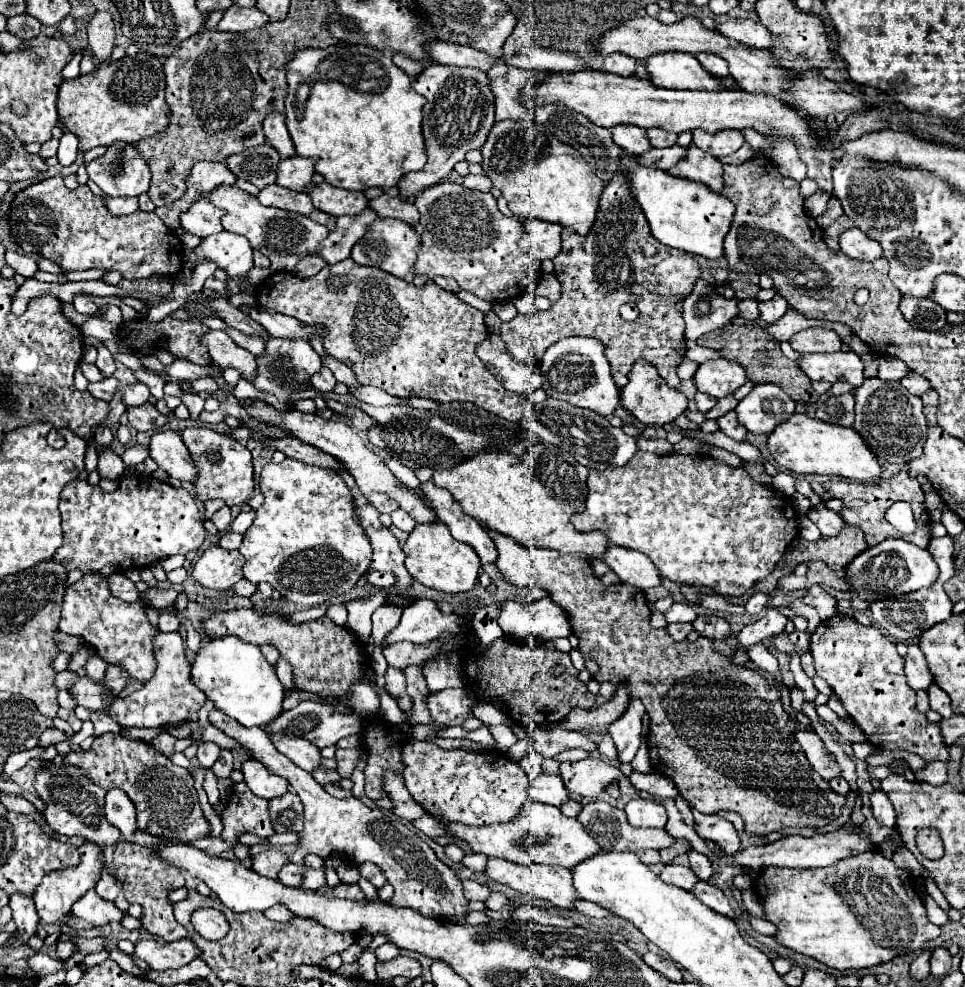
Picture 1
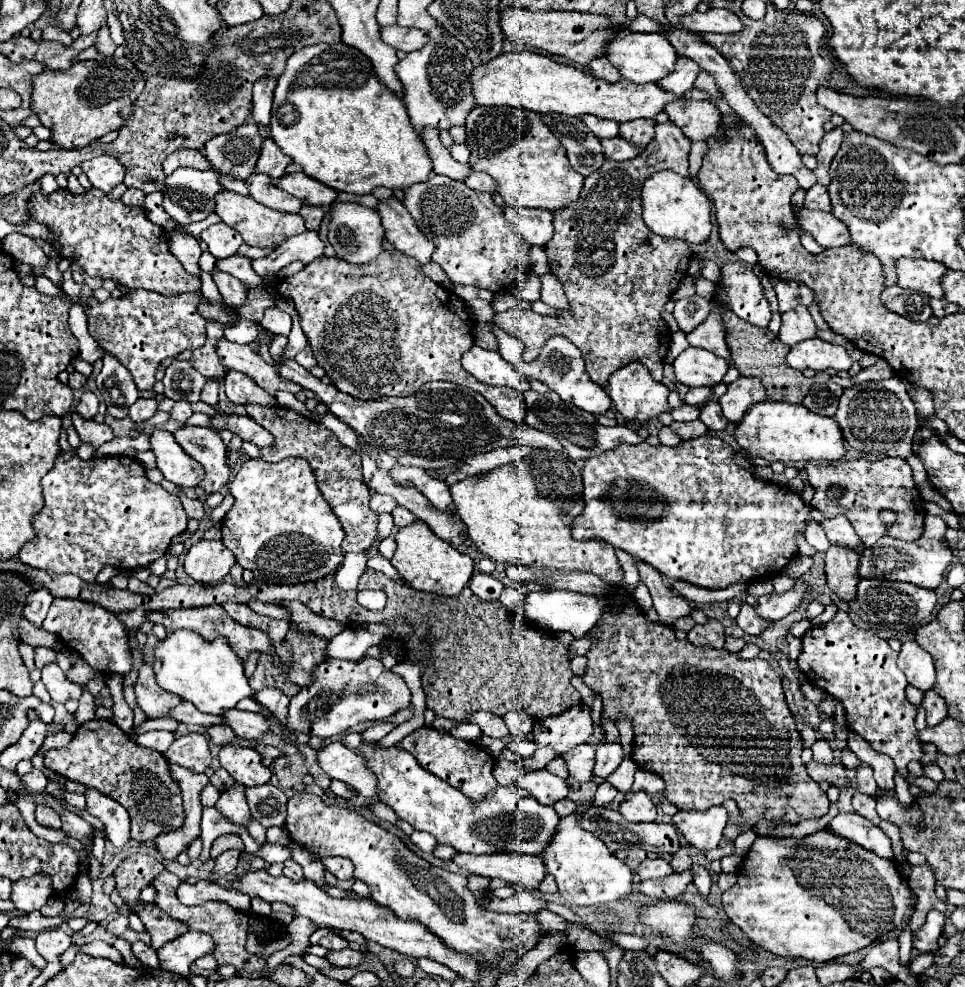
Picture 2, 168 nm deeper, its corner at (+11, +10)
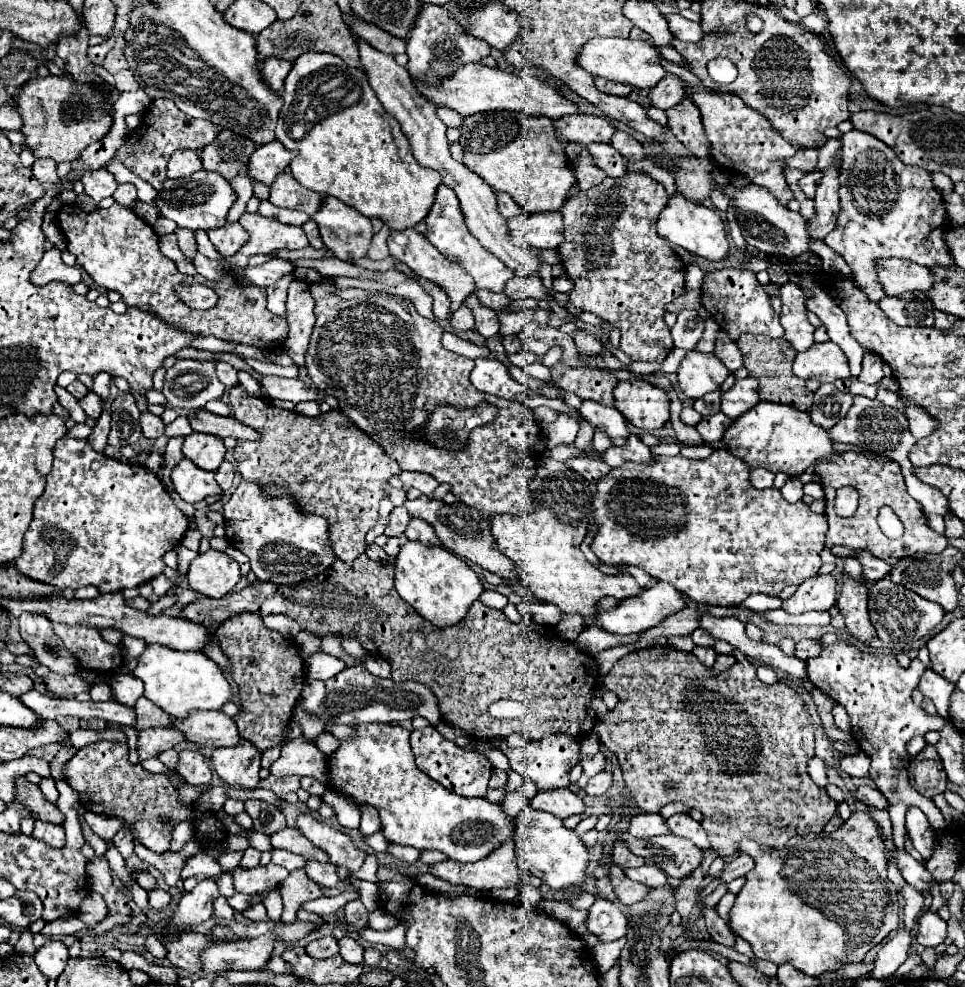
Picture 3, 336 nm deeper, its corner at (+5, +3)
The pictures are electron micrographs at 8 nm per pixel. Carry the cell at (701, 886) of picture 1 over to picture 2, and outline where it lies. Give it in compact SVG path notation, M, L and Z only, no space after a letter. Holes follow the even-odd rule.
M689 870L685 872L674 872L668 878L662 880L644 880L636 888L638 892L646 896L656 896L656 898L678 898L680 894L686 892L688 884L693 881L693 876Z

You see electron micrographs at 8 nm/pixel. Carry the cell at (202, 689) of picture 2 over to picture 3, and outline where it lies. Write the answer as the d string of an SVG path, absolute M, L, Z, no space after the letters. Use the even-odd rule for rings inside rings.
M146 645L130 675L142 679L144 697L174 719L184 719L192 709L220 709L232 695L230 683L218 665L198 651L172 651L162 645Z

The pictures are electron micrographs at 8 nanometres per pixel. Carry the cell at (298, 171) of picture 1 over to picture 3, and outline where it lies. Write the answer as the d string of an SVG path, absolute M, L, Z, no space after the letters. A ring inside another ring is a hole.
M270 141L266 145L260 145L248 163L248 173L254 181L260 181L264 185L272 185L278 173L282 173L288 163L294 159L294 151L288 151L278 141Z

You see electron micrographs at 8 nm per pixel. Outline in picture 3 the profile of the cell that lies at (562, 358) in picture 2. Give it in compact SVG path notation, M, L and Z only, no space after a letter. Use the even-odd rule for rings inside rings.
M584 401L580 407L580 415L594 425L598 431L606 433L606 437L612 441L612 445L622 445L630 437L630 431L626 427L626 419L622 413L614 407L606 407L594 401Z

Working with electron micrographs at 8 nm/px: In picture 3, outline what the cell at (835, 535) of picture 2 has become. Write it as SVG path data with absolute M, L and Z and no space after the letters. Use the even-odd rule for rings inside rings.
M858 551L856 559L860 561L860 565L864 567L864 575L868 581L880 581L880 579L886 579L890 575L890 565L884 563L882 559L876 559L874 555L866 553L866 551Z

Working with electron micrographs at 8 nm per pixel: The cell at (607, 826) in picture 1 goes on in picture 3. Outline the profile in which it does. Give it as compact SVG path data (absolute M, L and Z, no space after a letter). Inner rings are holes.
M660 835L654 839L634 839L628 837L630 849L634 855L644 857L648 863L658 865L666 875L684 879L692 875L694 869L702 865L704 853L690 843L690 839L682 839L678 835Z

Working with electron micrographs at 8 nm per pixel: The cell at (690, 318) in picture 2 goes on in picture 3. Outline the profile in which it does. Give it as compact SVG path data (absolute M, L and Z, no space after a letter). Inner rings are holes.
M692 309L680 311L676 325L670 329L674 347L692 351L696 347L696 343L700 341L702 331L704 331L704 319L696 311L692 311Z

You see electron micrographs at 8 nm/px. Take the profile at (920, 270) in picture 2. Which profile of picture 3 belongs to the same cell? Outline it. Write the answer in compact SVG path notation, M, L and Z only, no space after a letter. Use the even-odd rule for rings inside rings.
M878 259L878 283L882 285L884 293L896 297L906 291L926 291L932 287L934 277L932 273L910 261L910 259Z

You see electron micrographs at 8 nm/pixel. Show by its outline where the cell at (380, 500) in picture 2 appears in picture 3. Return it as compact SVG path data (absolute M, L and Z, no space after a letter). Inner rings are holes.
M394 507L392 513L390 513L390 523L384 531L386 537L400 537L404 533L404 529L408 527L410 523L410 513L406 511L406 507Z

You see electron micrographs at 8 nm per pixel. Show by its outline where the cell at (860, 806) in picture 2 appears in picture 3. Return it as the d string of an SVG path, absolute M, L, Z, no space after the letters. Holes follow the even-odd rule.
M862 785L862 787L858 787L856 797L868 806L873 806L879 809L886 809L889 806L886 797L884 797L878 789L874 789L874 787L870 787L870 785Z

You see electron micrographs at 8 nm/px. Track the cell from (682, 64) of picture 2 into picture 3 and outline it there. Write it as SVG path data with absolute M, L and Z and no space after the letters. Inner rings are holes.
M666 75L666 79L658 81L650 93L648 93L648 103L658 109L674 107L684 99L684 89L682 89L682 79L676 75Z

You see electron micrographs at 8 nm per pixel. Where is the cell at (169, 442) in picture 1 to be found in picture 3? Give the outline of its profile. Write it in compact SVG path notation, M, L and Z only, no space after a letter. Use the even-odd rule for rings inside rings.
M182 459L174 467L172 481L174 481L176 493L188 503L198 503L208 495L222 493L222 489L214 479L214 473L198 469L194 463L190 463L190 459Z

